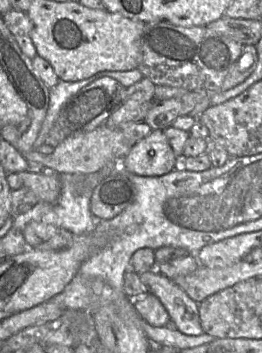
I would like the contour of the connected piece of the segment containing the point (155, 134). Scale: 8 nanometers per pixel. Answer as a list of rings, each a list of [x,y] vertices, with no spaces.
[[[152,130],[124,157],[124,165],[127,171],[136,175],[161,176],[174,170],[180,160],[164,131]]]

